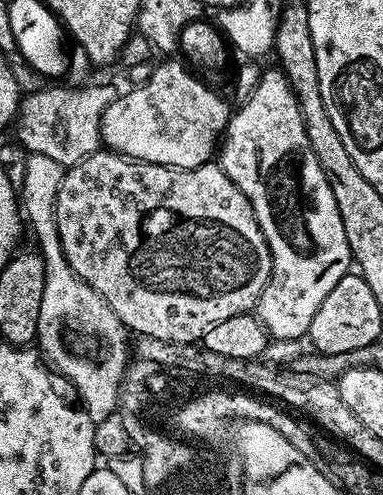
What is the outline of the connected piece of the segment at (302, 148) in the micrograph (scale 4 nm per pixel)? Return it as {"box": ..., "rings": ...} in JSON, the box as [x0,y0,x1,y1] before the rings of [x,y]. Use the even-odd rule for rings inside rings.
{"box":[220,67,352,341],"rings":[[[271,67],[267,73],[265,70],[254,85],[254,90],[243,101],[246,102],[239,109],[235,108],[231,112],[230,120],[226,123],[226,131],[220,141],[220,157],[222,153],[220,164],[228,175],[228,179],[232,179],[232,183],[236,183],[236,187],[240,187],[240,191],[244,191],[248,203],[252,203],[256,223],[260,223],[260,231],[264,231],[264,239],[268,243],[270,254],[274,257],[270,278],[256,306],[256,316],[273,340],[275,337],[278,341],[294,341],[297,337],[305,338],[307,336],[312,319],[315,318],[316,311],[320,309],[324,299],[328,298],[328,293],[336,287],[336,283],[340,282],[343,276],[351,272],[352,258],[348,247],[348,235],[344,235],[344,219],[340,219],[340,207],[336,207],[336,198],[332,196],[332,187],[328,187],[328,175],[324,175],[324,167],[320,167],[320,159],[316,159],[316,151],[312,151],[312,143],[308,141],[308,131],[304,131],[304,119],[300,115],[298,100],[295,99],[292,87],[281,69]]]}

